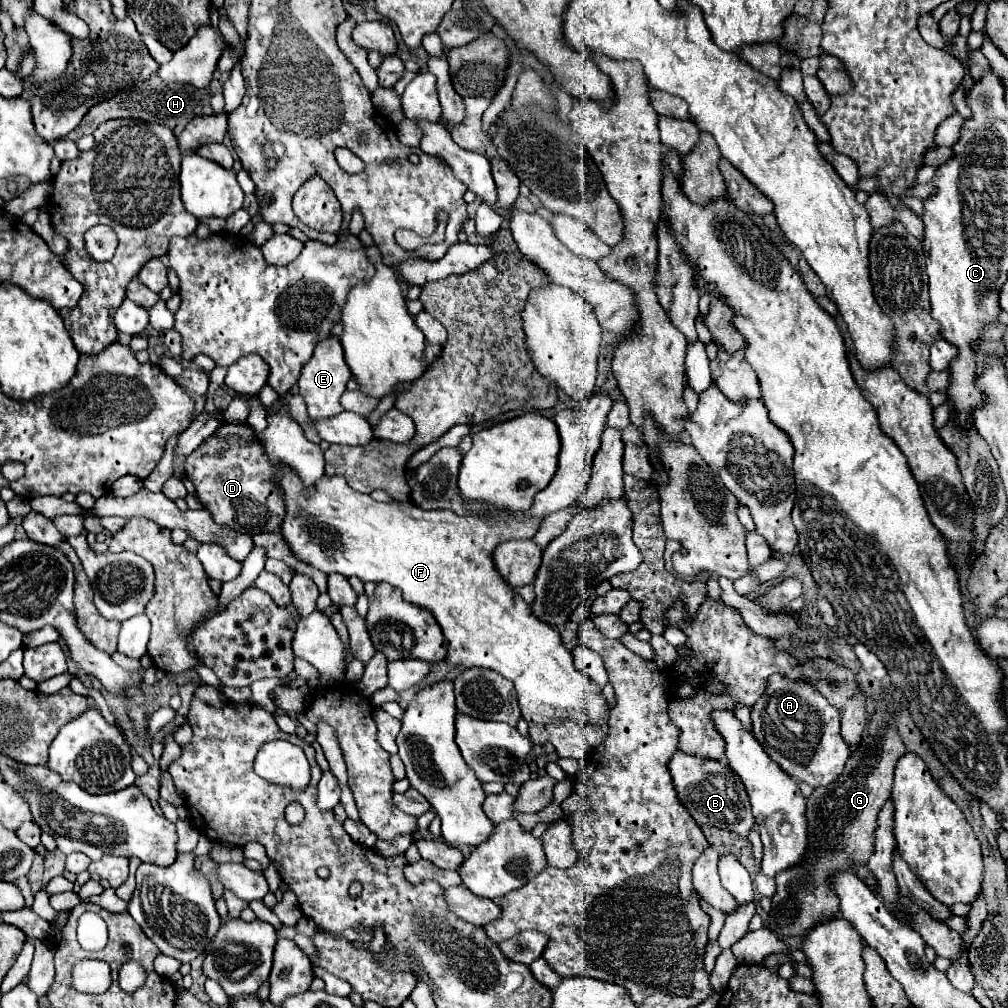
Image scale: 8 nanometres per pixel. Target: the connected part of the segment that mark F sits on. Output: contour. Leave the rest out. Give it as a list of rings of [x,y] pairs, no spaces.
[[[282,468],[280,486],[284,490],[288,508],[282,524],[282,534],[288,540],[292,552],[300,556],[300,560],[316,566],[324,574],[338,572],[346,578],[358,576],[362,582],[388,582],[394,588],[402,590],[406,602],[428,608],[436,616],[448,640],[448,662],[462,664],[466,668],[490,668],[508,678],[516,688],[518,704],[528,724],[548,724],[572,718],[580,726],[586,726],[598,722],[602,714],[608,714],[600,686],[590,682],[584,672],[576,670],[570,652],[562,648],[560,634],[538,620],[532,614],[530,606],[514,592],[510,584],[502,580],[502,576],[494,568],[494,548],[504,540],[534,538],[542,518],[504,512],[500,520],[490,520],[488,516],[458,516],[452,510],[424,512],[410,502],[376,502],[368,494],[360,494],[348,488],[342,476],[322,476],[314,484],[316,494],[304,496],[304,484],[292,468]]]

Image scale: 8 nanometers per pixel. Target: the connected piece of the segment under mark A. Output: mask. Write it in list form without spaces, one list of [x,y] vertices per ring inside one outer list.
[[[772,674],[766,690],[750,710],[752,732],[766,754],[792,778],[798,778],[814,788],[828,786],[850,756],[850,746],[840,734],[840,712],[806,680],[792,680],[784,674]]]

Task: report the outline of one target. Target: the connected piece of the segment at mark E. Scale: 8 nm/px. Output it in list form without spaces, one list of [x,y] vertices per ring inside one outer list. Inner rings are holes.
[[[328,336],[324,340],[320,340],[314,348],[314,354],[312,354],[310,362],[302,366],[302,374],[298,378],[300,396],[308,404],[308,416],[318,420],[318,418],[330,418],[330,416],[340,414],[342,412],[340,396],[344,394],[350,378],[352,378],[352,374],[350,374],[350,368],[346,364],[346,360],[344,360],[340,340],[336,336]]]

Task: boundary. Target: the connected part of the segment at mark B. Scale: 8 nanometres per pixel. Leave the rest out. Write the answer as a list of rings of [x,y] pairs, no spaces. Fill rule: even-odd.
[[[678,750],[670,762],[670,772],[672,772],[672,780],[674,780],[680,802],[688,808],[690,816],[700,826],[710,824],[710,826],[726,828],[744,838],[754,828],[756,820],[752,816],[748,792],[746,792],[740,776],[736,776],[736,772],[726,762],[706,760],[702,756],[690,756],[690,754],[684,754]]]

